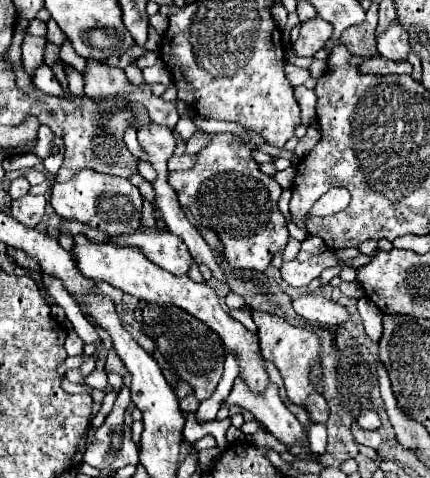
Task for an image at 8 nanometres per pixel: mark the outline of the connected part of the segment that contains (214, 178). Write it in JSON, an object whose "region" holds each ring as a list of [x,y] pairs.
{"region":[[[214,133],[212,141],[196,153],[194,167],[170,173],[168,183],[178,193],[180,205],[188,209],[200,225],[220,237],[230,267],[264,271],[272,255],[286,247],[286,219],[278,209],[282,187],[276,179],[260,171],[260,165],[252,159],[250,143],[238,135]]]}

